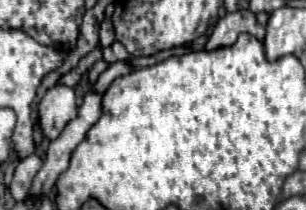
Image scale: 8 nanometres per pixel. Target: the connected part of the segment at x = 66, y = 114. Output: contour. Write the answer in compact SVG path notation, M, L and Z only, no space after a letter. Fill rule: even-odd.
M56 84L40 102L40 128L48 140L56 140L64 126L76 116L76 94L64 84Z

